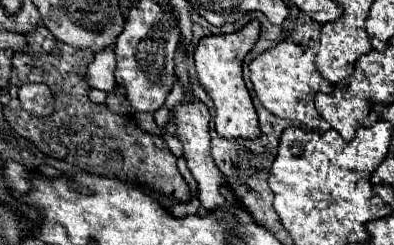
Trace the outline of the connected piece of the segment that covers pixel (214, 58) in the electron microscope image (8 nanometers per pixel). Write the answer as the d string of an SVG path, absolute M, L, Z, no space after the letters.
M254 19L244 29L228 35L210 35L200 39L194 49L194 63L198 71L198 81L202 83L208 97L214 101L216 109L216 133L220 137L242 137L254 139L260 135L258 115L254 111L250 93L242 79L242 63L248 51L260 37L260 23Z

